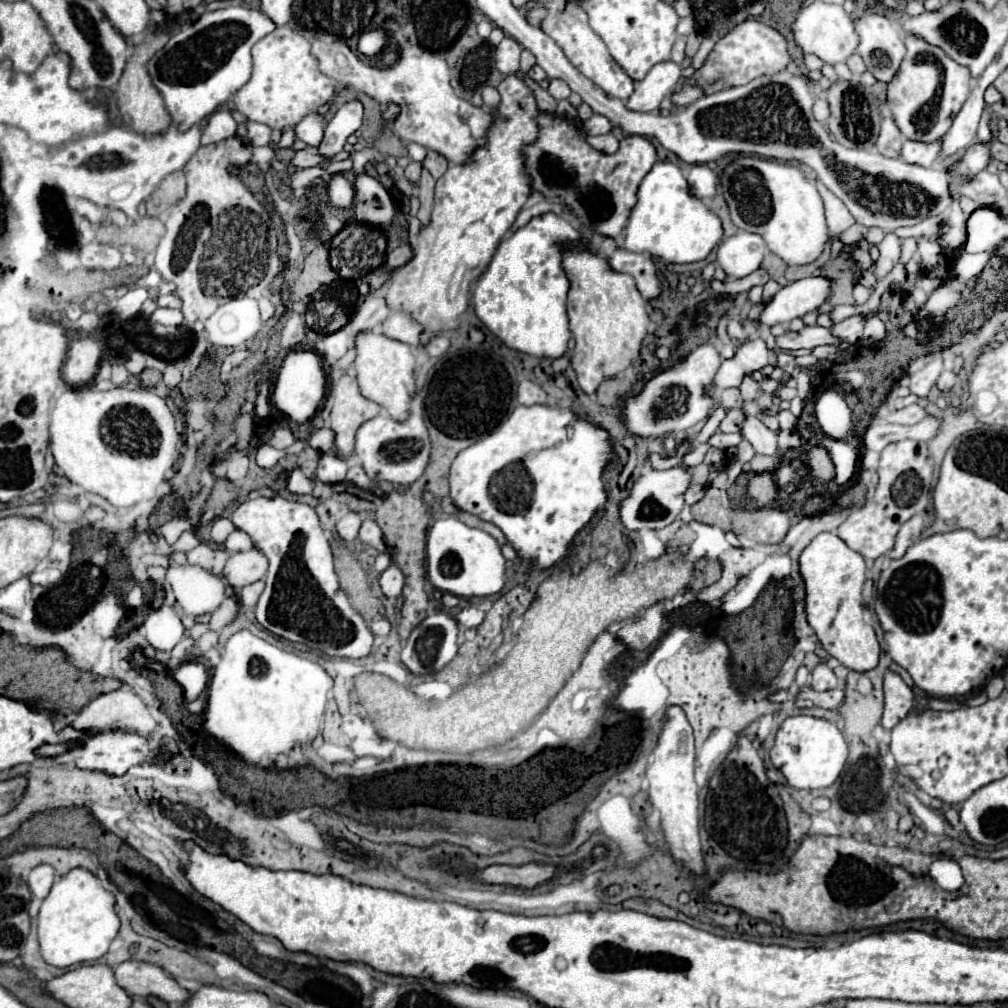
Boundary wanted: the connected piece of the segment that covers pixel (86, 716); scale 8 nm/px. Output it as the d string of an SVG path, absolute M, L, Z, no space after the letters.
M118 689L92 699L72 721L72 727L88 733L126 729L138 735L150 735L156 727L148 705L132 691Z

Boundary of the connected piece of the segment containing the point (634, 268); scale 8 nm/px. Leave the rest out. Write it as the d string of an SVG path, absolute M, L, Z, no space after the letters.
M602 237L602 245L598 247L598 253L602 251L614 271L630 273L636 279L636 287L646 301L652 301L662 293L662 283L658 279L658 271L650 257L646 257L644 253L632 253L632 251L624 253L616 245L616 241L610 237Z

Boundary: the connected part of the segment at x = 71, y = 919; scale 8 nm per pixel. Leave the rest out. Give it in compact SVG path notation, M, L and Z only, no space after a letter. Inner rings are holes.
M38 865L30 871L26 883L36 899L44 899L50 893L38 913L38 943L46 963L66 969L96 961L108 951L112 939L118 935L120 919L114 911L112 891L108 891L98 877L88 869L72 869L54 883L54 869L50 865Z

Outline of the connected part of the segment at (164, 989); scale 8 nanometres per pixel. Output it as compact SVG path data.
M124 961L116 969L116 981L134 997L158 997L166 1003L186 1003L190 993L162 967L146 961Z

